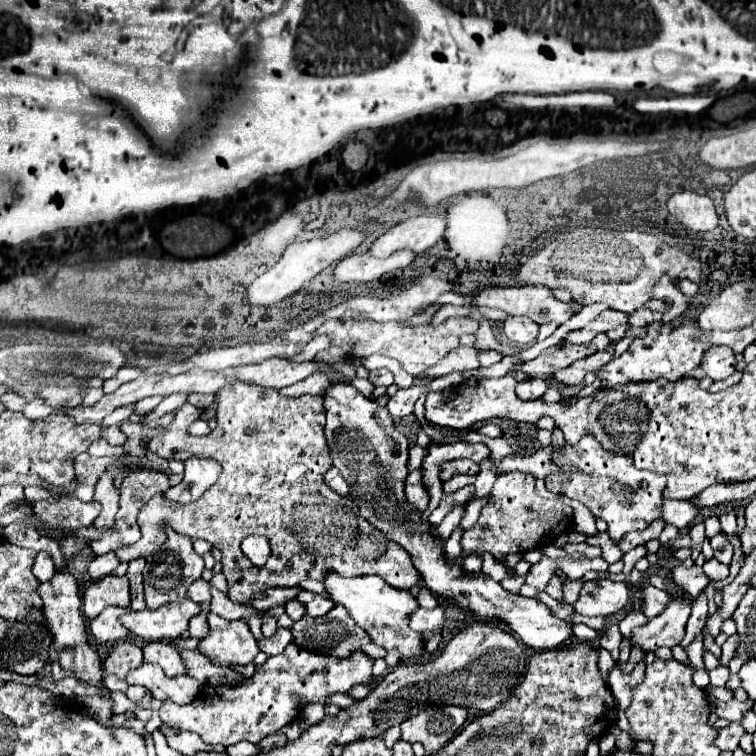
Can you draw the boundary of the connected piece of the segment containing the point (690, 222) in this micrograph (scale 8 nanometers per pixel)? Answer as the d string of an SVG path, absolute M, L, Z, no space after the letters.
M695 191L675 193L667 209L673 217L677 217L689 231L713 231L719 225L719 217L715 213L715 205L709 197L699 195Z

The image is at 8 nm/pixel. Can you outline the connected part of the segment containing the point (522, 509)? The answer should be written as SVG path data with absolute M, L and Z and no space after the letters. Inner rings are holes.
M505 473L499 475L493 491L487 499L487 505L481 509L481 515L477 523L463 533L461 547L479 553L491 553L497 561L505 561L509 553L523 553L527 549L537 549L541 543L545 545L547 541L553 543L555 537L559 537L571 523L571 508L566 505L558 505L557 500L541 499L535 495L535 489L531 489L531 479L525 481L525 475L529 473ZM549 503L553 503L553 510L549 510Z

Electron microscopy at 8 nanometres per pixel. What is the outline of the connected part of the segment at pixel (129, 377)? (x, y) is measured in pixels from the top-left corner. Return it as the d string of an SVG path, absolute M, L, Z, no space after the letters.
M128 366L119 369L118 376L118 387L119 385L136 379L141 373L142 369L138 366Z

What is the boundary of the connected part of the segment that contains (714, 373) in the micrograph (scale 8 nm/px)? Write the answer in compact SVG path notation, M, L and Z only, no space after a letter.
M713 345L713 347L709 347L705 351L703 361L701 361L701 369L713 381L729 377L735 371L733 351L729 347L725 347L725 345Z

